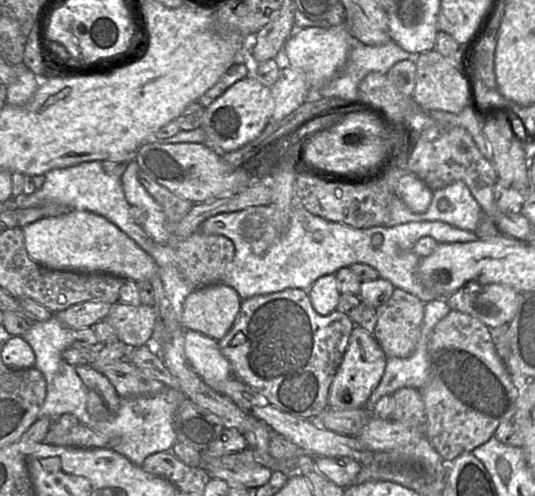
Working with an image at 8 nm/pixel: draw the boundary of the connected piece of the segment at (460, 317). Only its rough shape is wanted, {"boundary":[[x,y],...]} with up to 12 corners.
{"boundary":[[451,310],[419,389],[450,464],[512,421],[518,391],[490,328]]}

